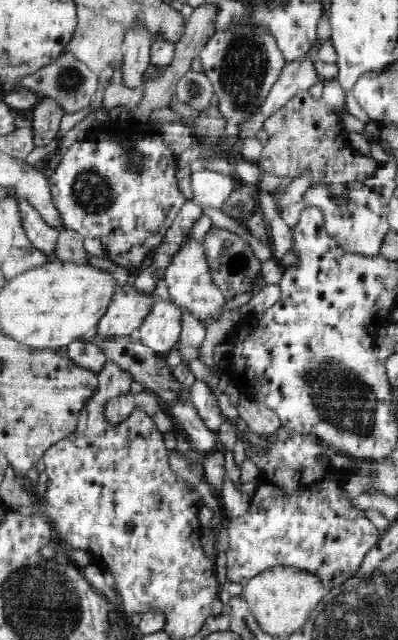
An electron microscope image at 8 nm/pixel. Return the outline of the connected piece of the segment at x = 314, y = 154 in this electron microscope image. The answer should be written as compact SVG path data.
M307 89L299 90L275 113L268 115L262 128L267 130L269 139L263 145L263 155L257 166L275 177L287 179L297 179L309 173L312 184L308 191L323 184L330 193L331 201L337 205L351 201L350 184L369 180L381 166L374 158L361 155L353 148L333 108L323 98L315 99Z

